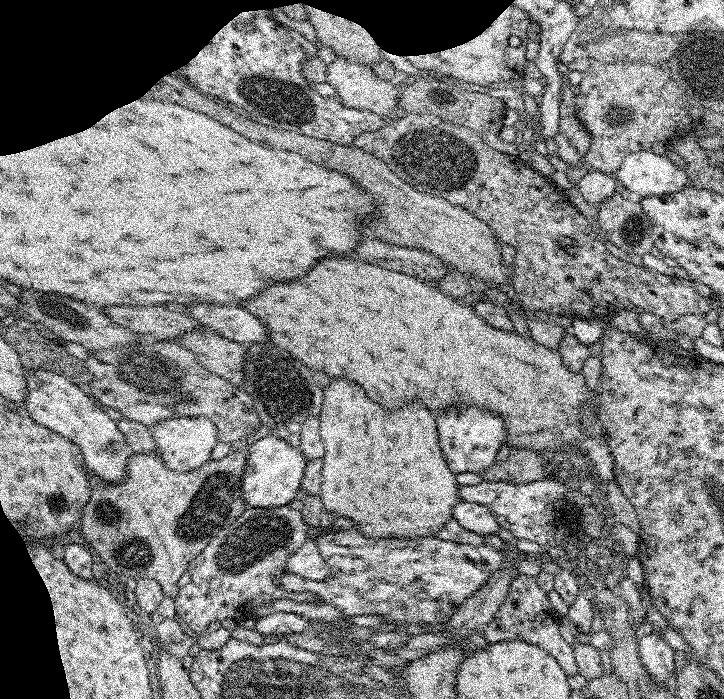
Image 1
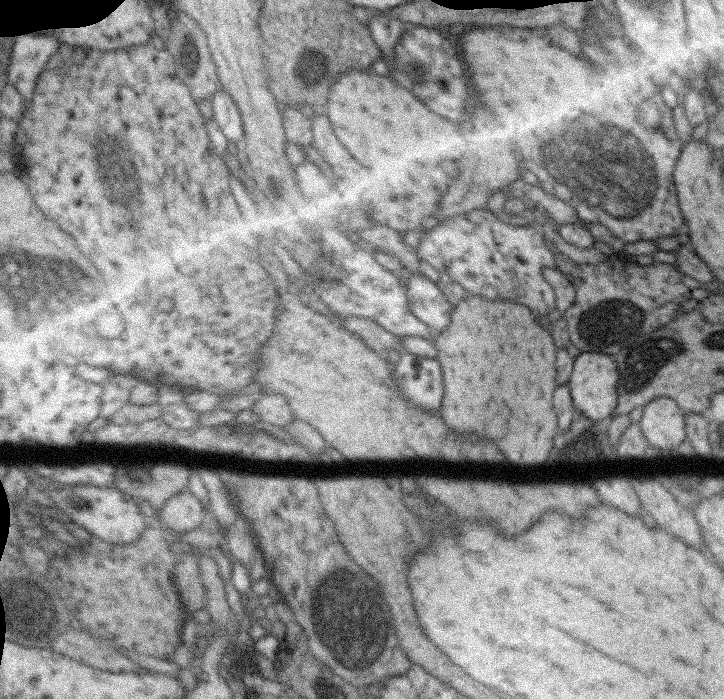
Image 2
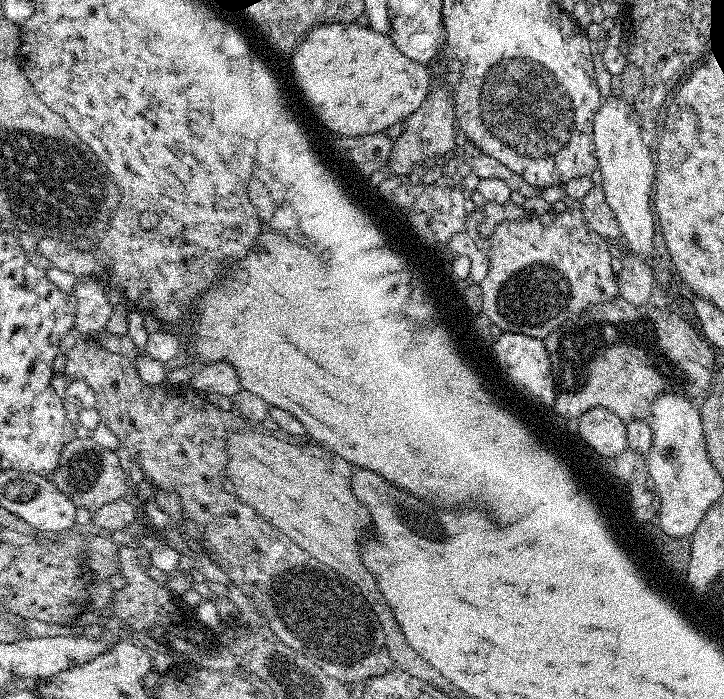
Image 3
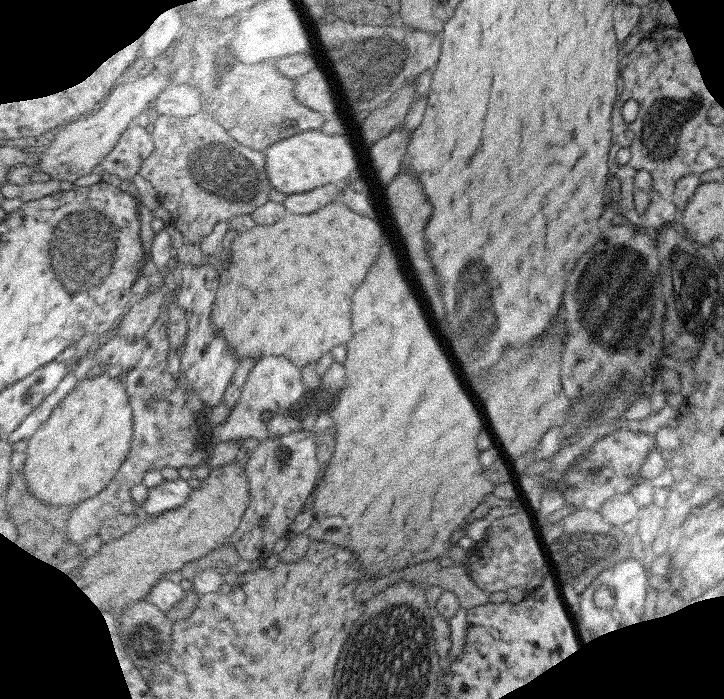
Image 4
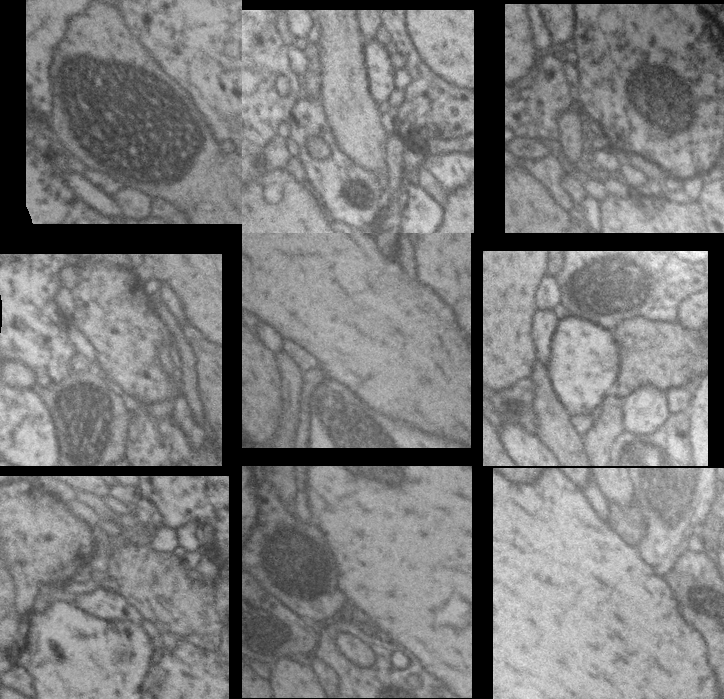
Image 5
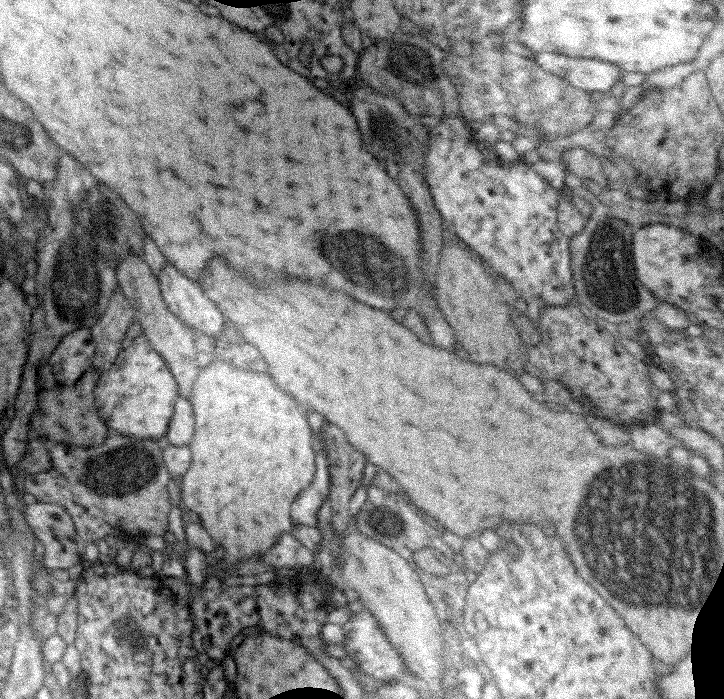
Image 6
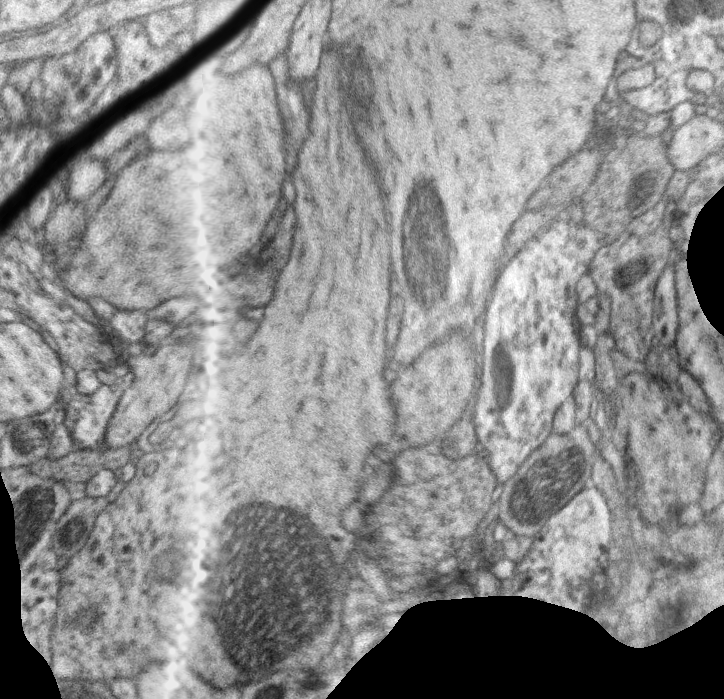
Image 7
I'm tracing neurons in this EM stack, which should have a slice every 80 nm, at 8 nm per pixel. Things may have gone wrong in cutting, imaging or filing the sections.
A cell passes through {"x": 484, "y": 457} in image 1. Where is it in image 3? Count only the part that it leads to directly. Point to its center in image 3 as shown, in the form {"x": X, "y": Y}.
{"x": 391, "y": 291}

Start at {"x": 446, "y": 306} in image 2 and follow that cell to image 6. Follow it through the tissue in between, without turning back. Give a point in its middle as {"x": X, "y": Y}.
{"x": 304, "y": 507}

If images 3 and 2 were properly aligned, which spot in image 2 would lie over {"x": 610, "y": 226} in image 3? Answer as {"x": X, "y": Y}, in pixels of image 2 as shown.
{"x": 696, "y": 274}

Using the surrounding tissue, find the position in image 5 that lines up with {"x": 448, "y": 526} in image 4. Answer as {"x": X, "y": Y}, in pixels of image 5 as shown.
{"x": 176, "y": 282}

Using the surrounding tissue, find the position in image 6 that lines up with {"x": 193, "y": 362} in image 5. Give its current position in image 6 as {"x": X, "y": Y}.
{"x": 514, "y": 340}

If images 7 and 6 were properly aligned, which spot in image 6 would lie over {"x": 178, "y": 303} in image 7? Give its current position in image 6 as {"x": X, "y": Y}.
{"x": 298, "y": 512}

